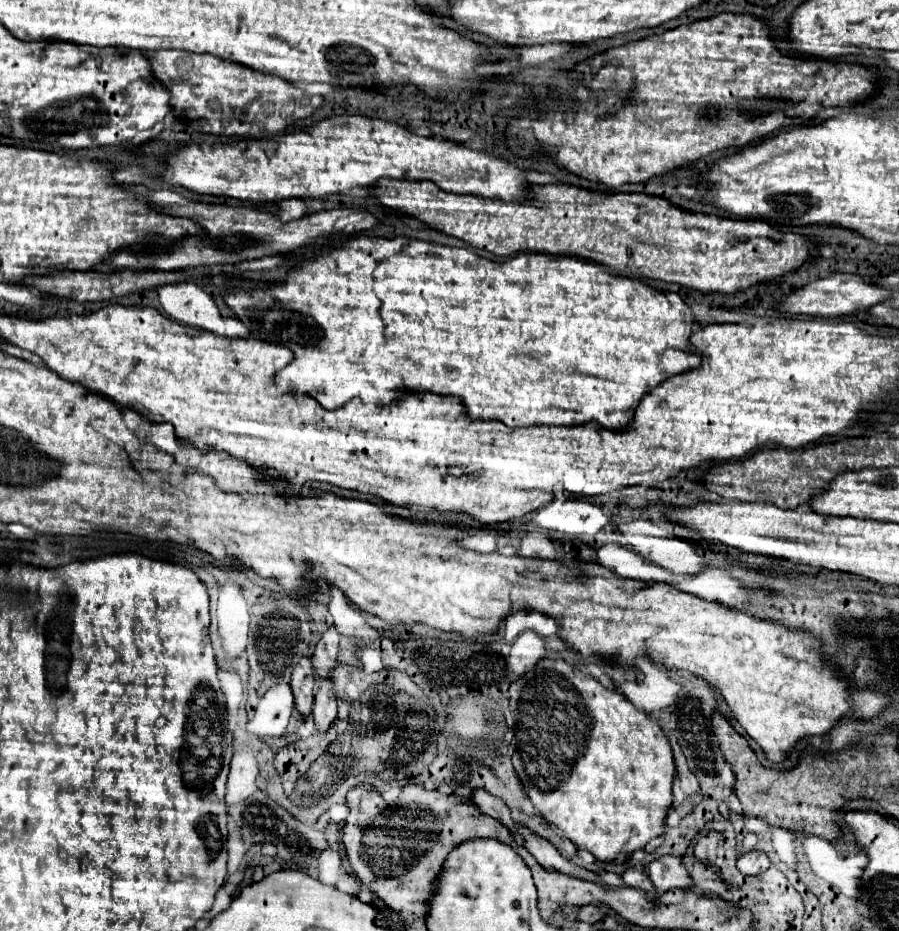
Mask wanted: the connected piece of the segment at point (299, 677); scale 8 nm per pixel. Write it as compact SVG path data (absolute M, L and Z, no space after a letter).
M302 657L300 663L292 671L292 693L296 701L296 709L302 715L310 713L314 701L314 671L312 671L312 657Z

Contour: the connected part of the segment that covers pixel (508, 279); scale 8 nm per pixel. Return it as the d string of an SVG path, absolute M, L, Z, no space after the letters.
M359 234L352 237L348 243L342 243L342 245L336 245L336 247L330 247L326 253L320 253L320 255L314 255L310 257L308 261L302 263L300 269L292 271L292 275L284 281L284 285L278 285L278 293L270 293L270 299L246 299L246 295L226 295L224 297L228 307L234 311L234 315L248 325L248 329L252 329L254 337L258 339L264 339L268 343L280 343L288 349L294 351L296 355L296 337L298 337L298 345L304 347L304 355L296 355L294 361L278 375L278 383L282 383L284 389L292 389L292 391L306 391L308 395L316 397L316 401L324 407L324 409L340 409L344 407L348 401L352 399L362 399L364 403L378 403L380 407L392 403L392 393L394 391L430 391L430 393L436 393L436 395L454 395L462 401L466 413L470 419L498 419L502 423L506 423L508 427L530 427L530 425L582 425L582 423L590 423L590 421L596 421L600 423L602 427L606 429L612 429L612 431L622 431L626 429L632 419L634 419L634 413L636 413L636 407L638 403L642 401L642 397L646 393L650 393L654 387L658 387L660 383L664 383L666 379L674 377L674 375L680 375L684 371L690 371L690 369L696 369L700 367L702 363L702 355L696 353L696 351L688 351L684 345L690 343L690 335L694 331L694 327L698 325L698 321L694 319L692 315L692 309L690 305L684 303L684 299L678 295L678 293L672 293L672 291L662 291L662 289L654 289L642 281L638 281L636 277L620 277L620 275L612 275L608 273L606 269L602 269L600 265L596 263L590 263L590 261L582 261L582 259L574 259L574 257L550 257L550 255L544 255L544 253L522 253L518 257L512 257L512 259L506 259L506 261L490 261L490 259L484 259L484 257L478 257L474 255L472 251L468 249L458 249L458 247L444 247L444 245L436 245L436 243L428 243L428 241L420 241L420 239L408 239L408 237L396 236L394 239L387 239L379 236L368 236L366 234Z

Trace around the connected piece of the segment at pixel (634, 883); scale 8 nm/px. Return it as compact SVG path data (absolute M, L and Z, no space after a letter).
M628 867L628 869L624 871L622 879L624 879L624 883L626 883L628 887L638 887L638 889L644 889L648 895L656 895L656 889L654 889L650 877L648 877L646 873L642 873L640 869L636 869L636 867Z

